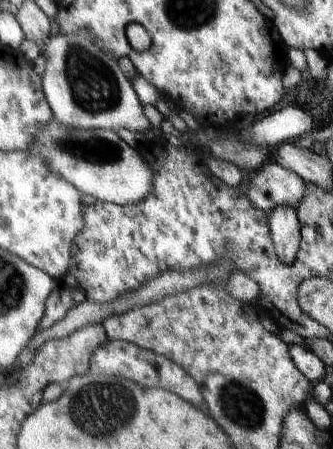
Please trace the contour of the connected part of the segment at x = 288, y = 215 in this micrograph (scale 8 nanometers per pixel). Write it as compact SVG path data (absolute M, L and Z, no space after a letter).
M290 205L275 206L268 212L267 223L278 258L291 265L301 246L299 210Z

